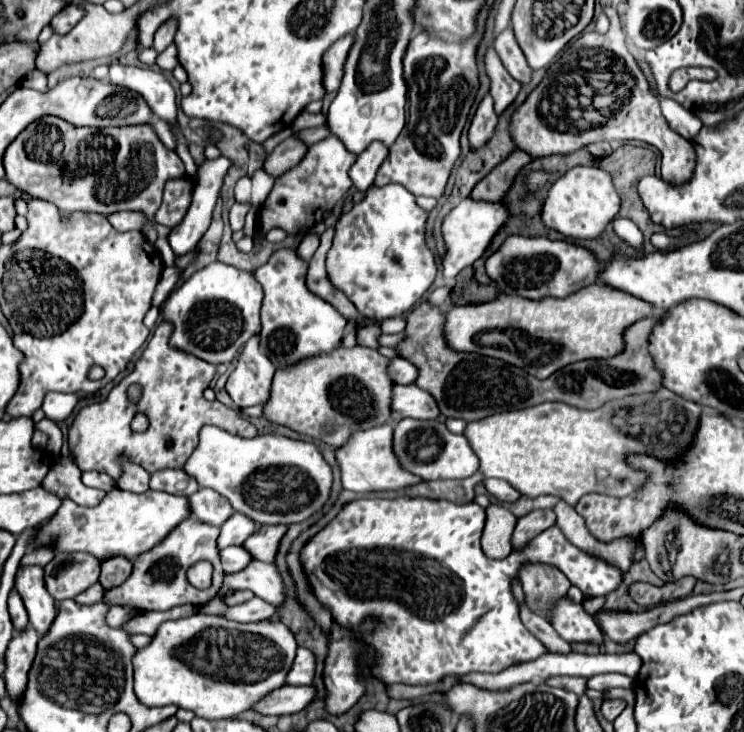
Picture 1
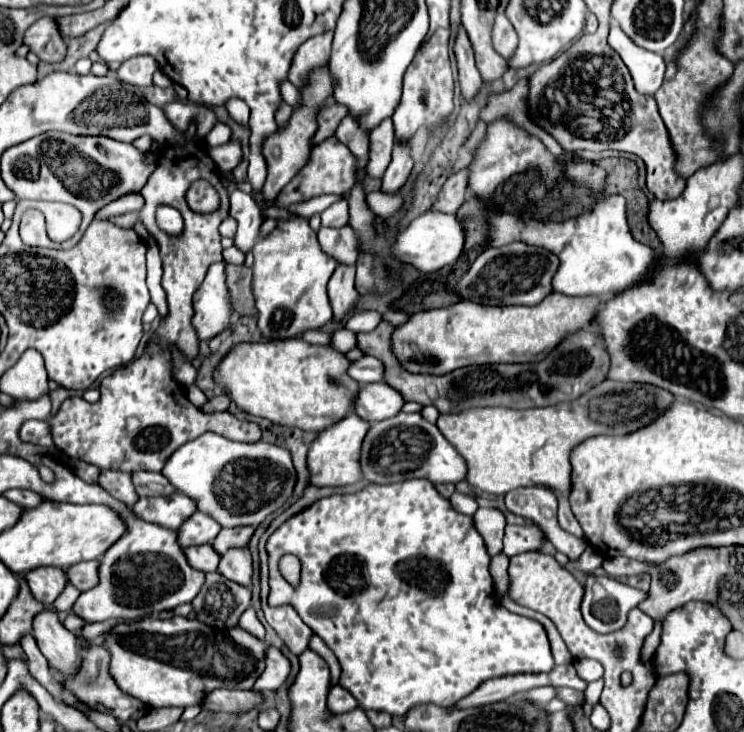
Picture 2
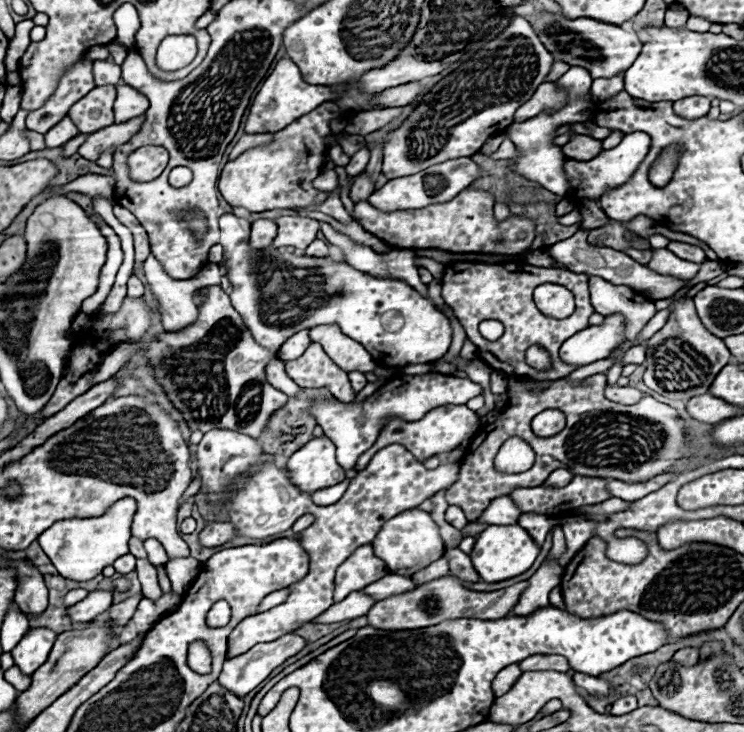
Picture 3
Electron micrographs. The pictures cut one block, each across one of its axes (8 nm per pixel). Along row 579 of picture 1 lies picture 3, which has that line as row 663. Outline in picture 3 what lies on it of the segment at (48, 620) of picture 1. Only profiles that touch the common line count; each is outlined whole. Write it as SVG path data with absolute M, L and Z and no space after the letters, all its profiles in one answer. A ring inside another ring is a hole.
M30 628L26 636L10 652L16 666L24 674L32 674L36 668L40 668L46 662L46 656L50 654L56 636L58 634L50 628Z

